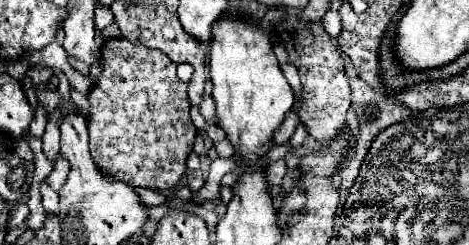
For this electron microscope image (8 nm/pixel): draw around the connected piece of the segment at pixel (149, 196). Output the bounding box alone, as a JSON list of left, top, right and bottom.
[132,187,166,207]

